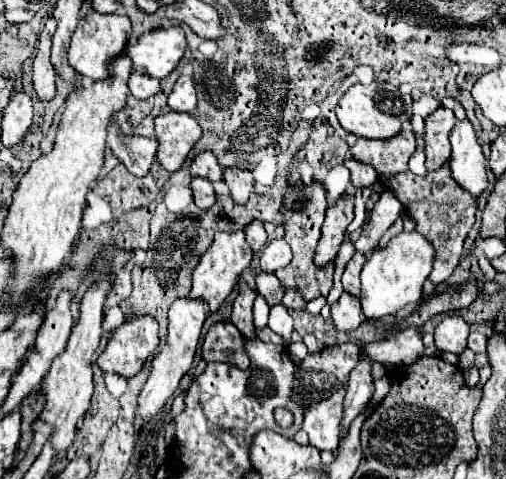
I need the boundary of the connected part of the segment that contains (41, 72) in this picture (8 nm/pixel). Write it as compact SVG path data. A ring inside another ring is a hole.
M50 17L46 21L46 27L44 31L40 33L40 45L38 45L38 53L36 53L36 59L34 59L34 89L36 89L36 95L40 101L50 101L56 93L56 85L54 85L54 79L56 79L56 69L52 69L52 63L50 63L50 41L52 41L52 35L56 31L56 19Z

